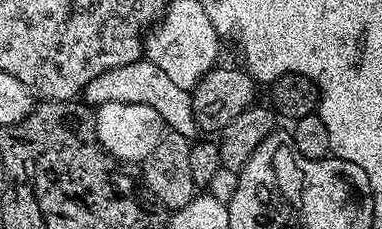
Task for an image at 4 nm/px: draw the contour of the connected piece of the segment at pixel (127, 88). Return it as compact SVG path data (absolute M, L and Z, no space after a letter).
M147 60L119 66L110 72L102 72L102 76L98 76L94 80L90 80L90 84L86 84L82 98L92 108L119 102L146 104L146 108L154 108L154 112L158 112L158 116L162 116L165 127L171 133L181 134L190 140L195 139L198 134L191 93L178 88L178 84L174 84L174 80L167 78L166 72L162 72L162 68L158 68Z

